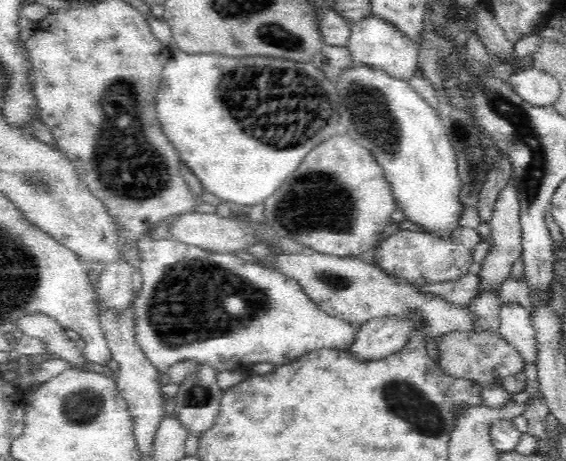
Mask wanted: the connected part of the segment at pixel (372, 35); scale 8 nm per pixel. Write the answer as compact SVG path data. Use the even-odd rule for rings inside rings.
M376 17L352 25L347 48L355 63L366 64L370 68L382 70L384 74L388 74L390 78L396 80L410 80L419 66L418 47L412 43L412 40L392 27L390 23Z

